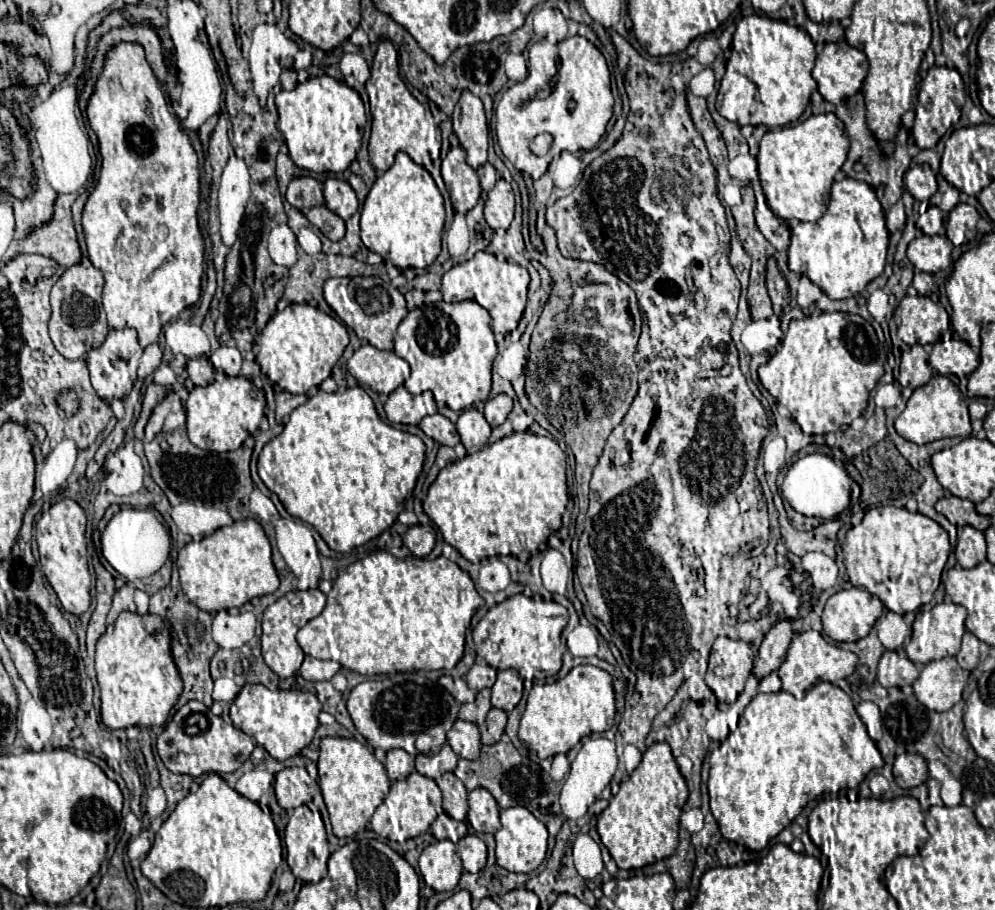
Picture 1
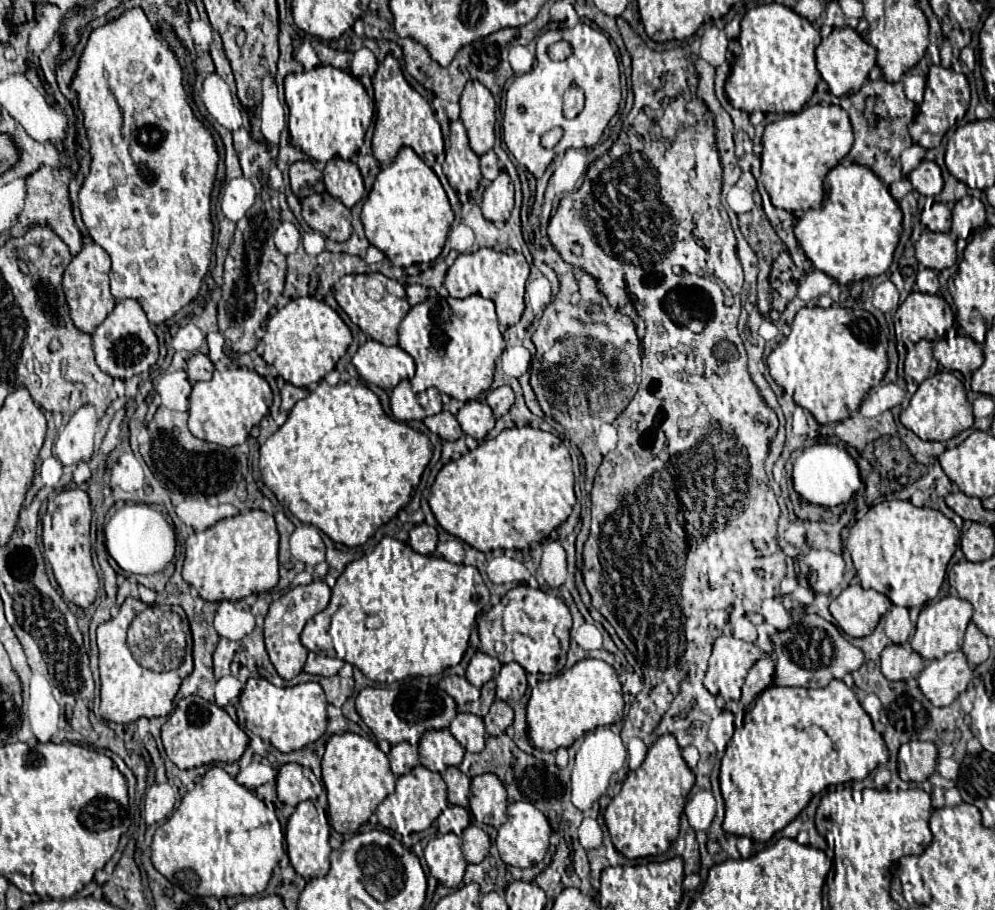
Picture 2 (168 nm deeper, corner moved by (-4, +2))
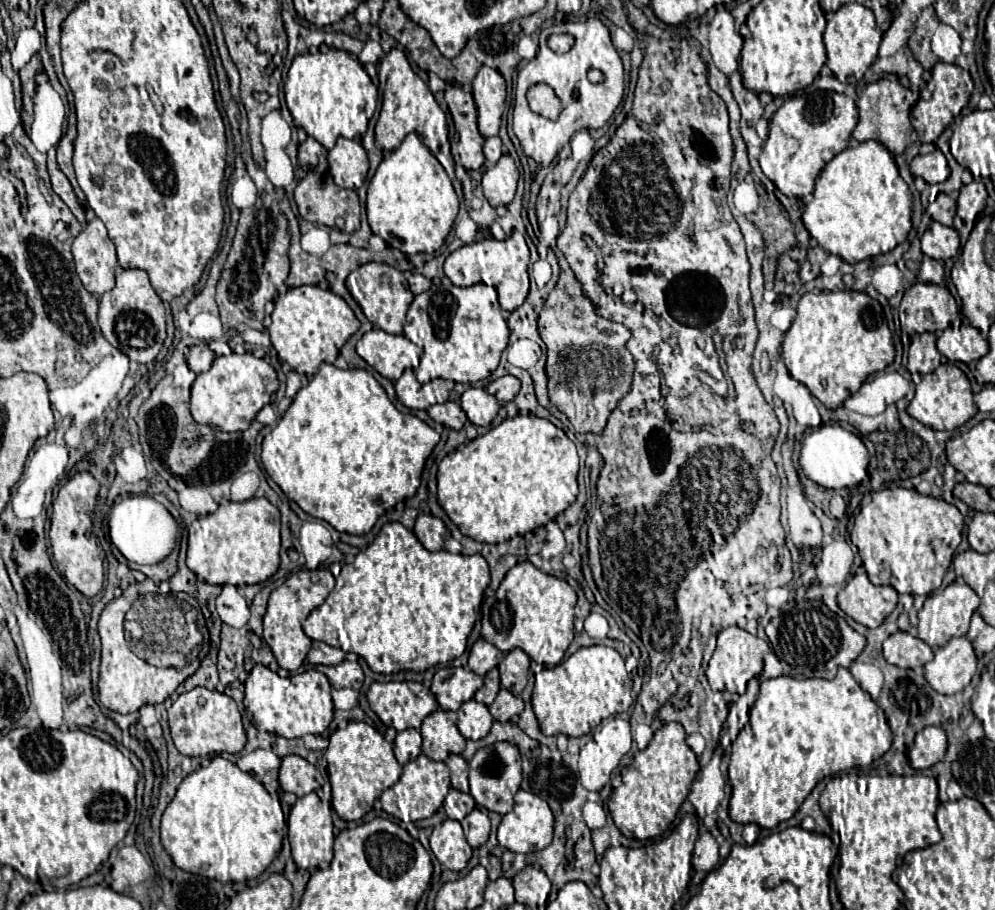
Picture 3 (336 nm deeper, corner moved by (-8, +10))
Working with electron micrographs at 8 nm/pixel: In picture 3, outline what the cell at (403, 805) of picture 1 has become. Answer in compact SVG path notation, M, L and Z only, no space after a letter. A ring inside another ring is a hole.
M420 755L416 761L404 765L400 781L386 789L380 797L382 809L405 823L415 822L426 817L432 817L444 803L444 797L450 791L450 771L442 761L432 761L426 755Z

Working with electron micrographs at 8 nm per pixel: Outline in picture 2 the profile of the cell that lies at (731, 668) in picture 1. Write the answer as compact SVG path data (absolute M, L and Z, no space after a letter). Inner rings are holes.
M720 637L714 643L704 687L710 693L720 693L726 701L740 699L742 683L750 667L762 657L762 649L754 643L746 643L734 637Z

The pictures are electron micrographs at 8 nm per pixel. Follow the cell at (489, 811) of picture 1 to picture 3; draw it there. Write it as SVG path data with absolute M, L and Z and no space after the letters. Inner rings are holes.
M494 743L480 751L470 761L470 795L474 797L478 807L488 811L506 815L514 807L514 795L520 789L522 773L520 773L520 755L518 749L510 743Z

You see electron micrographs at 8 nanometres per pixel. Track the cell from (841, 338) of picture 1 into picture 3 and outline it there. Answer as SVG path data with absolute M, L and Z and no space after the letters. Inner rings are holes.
M804 293L798 315L782 341L782 359L788 373L834 411L860 389L868 375L884 371L894 361L894 345L880 303L866 293Z

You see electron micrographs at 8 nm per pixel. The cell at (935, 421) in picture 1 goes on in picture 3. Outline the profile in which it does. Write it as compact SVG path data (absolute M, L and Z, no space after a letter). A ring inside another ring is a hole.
M944 363L932 373L924 375L920 385L916 387L916 395L906 407L908 415L920 421L922 425L936 429L936 431L946 431L946 429L956 429L964 425L968 419L972 419L978 409L972 401L972 387L968 377L954 365L954 363Z

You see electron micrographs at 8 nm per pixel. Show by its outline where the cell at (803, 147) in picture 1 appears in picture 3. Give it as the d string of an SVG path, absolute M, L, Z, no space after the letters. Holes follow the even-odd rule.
M814 91L790 97L770 121L770 135L760 155L760 167L786 197L802 199L814 191L814 179L824 165L848 147L856 125L858 109L844 93Z

